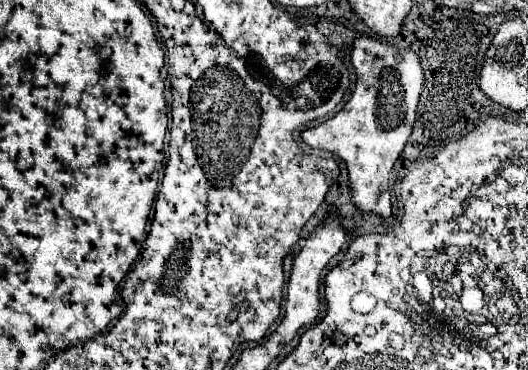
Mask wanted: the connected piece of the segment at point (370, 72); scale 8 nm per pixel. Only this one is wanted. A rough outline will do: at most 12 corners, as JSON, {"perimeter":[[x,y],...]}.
{"perimeter":[[355,38],[351,98],[301,140],[347,164],[353,202],[391,216],[389,174],[425,68]]}

